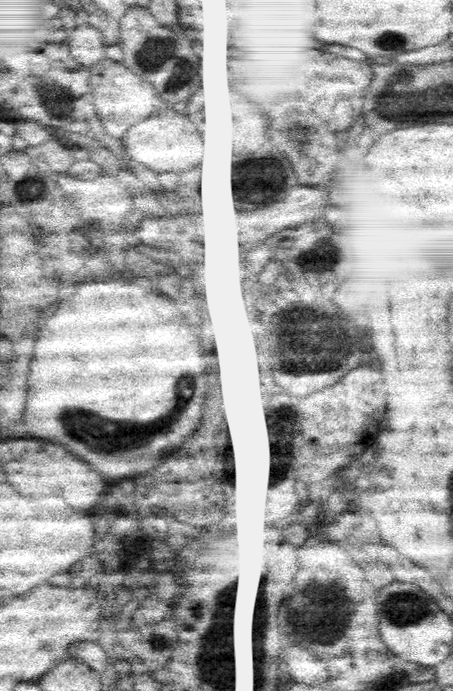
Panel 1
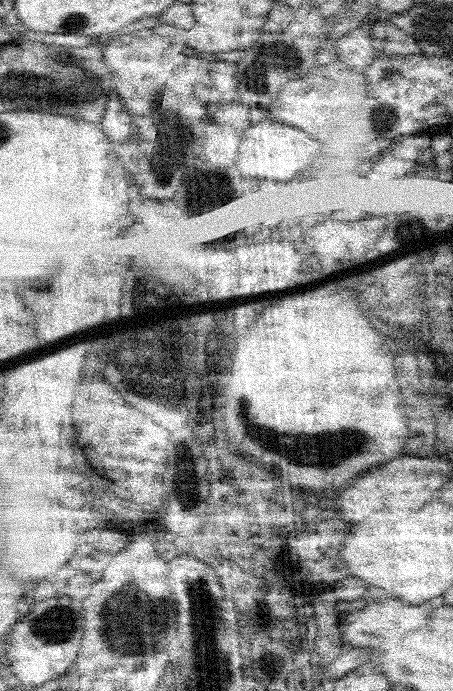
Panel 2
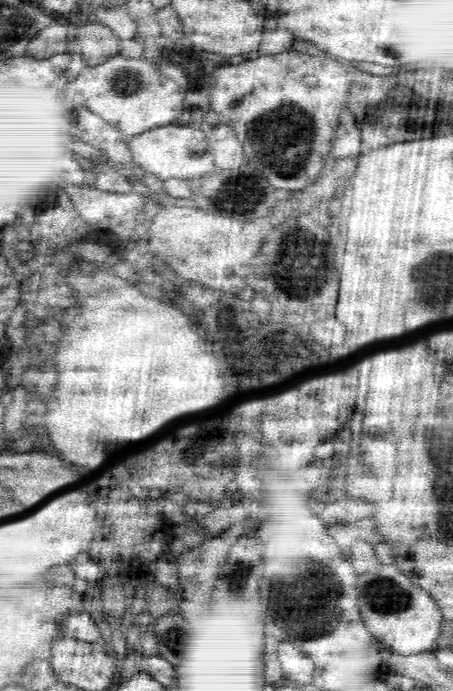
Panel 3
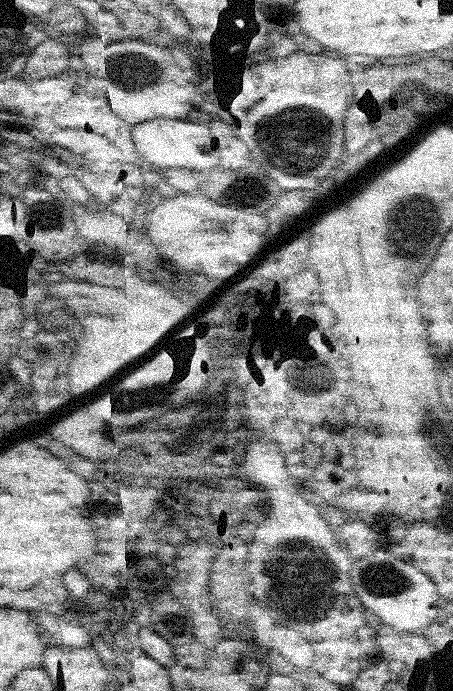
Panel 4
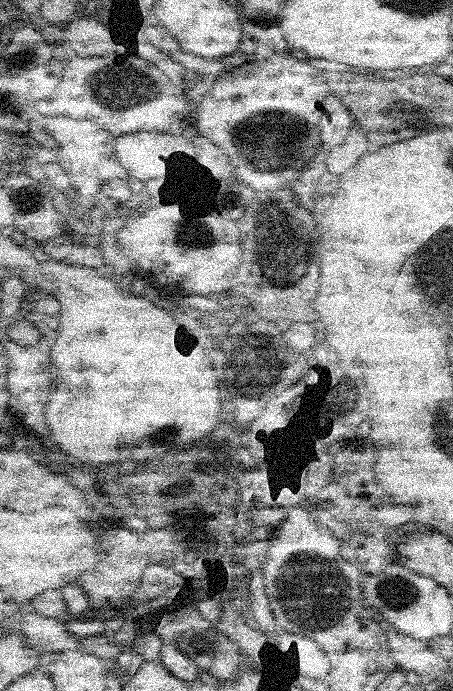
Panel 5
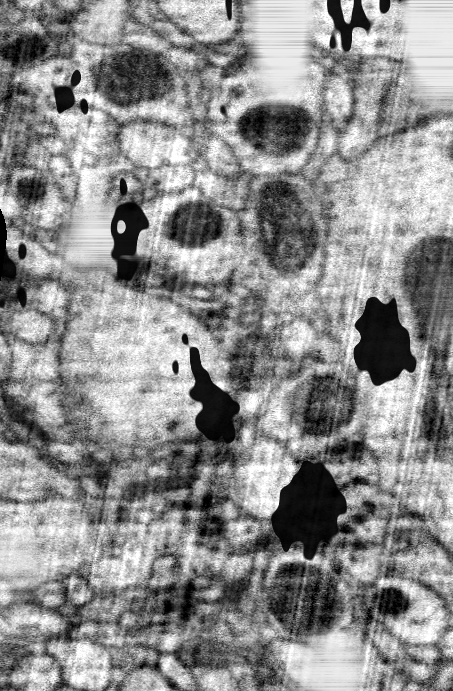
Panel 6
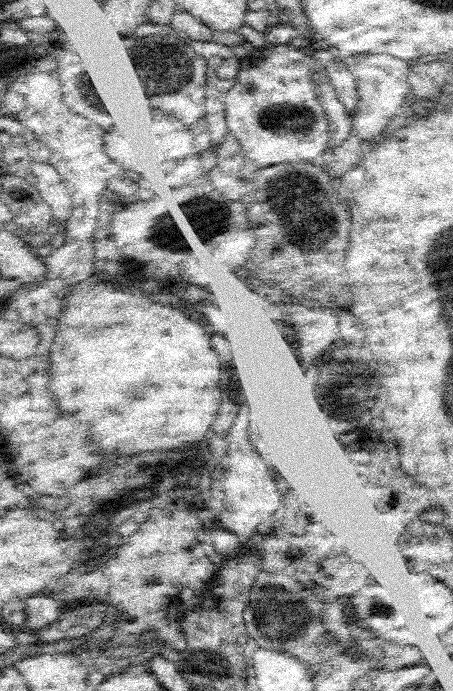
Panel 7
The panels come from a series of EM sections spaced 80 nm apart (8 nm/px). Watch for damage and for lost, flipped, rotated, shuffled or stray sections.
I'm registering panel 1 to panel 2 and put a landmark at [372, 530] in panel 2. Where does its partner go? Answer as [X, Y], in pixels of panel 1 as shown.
[62, 516]

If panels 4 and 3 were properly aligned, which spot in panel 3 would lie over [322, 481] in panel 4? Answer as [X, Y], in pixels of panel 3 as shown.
[326, 493]

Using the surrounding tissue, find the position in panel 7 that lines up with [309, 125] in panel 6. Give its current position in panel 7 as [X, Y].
[321, 118]

